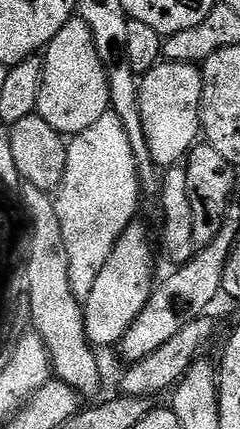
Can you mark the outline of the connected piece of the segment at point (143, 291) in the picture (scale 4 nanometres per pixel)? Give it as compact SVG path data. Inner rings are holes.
M141 222L128 225L112 250L108 262L104 262L100 274L96 274L96 282L92 282L92 290L84 302L82 313L86 336L95 349L103 350L102 348L110 348L113 344L114 347L121 345L128 326L132 326L132 322L148 302L155 283L154 260L150 257L149 240L150 236Z

